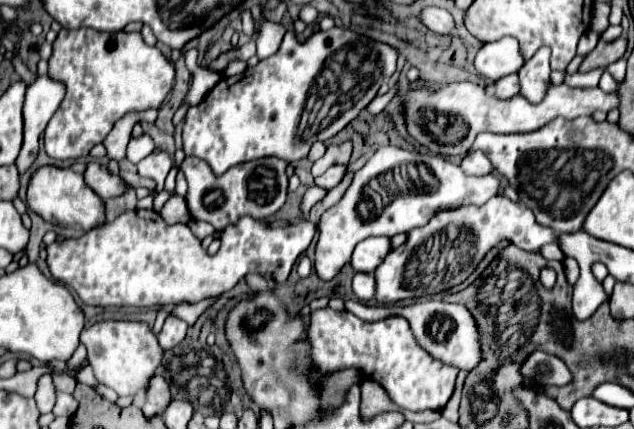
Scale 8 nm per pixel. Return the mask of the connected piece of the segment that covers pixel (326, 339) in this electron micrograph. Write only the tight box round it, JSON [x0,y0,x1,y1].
[307,308,459,410]

